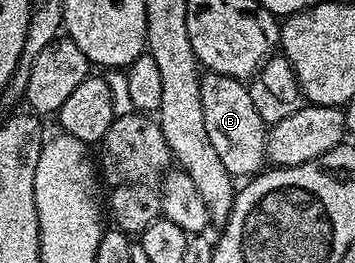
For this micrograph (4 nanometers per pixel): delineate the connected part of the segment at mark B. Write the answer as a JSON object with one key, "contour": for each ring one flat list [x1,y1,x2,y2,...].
{"contour":[[205,73,200,80,202,88,202,116,206,119,206,133,210,135,210,144,218,152,218,160,226,172,236,180,248,180,265,169,268,156,269,127,258,116,254,100,250,100,247,85,239,78]]}

